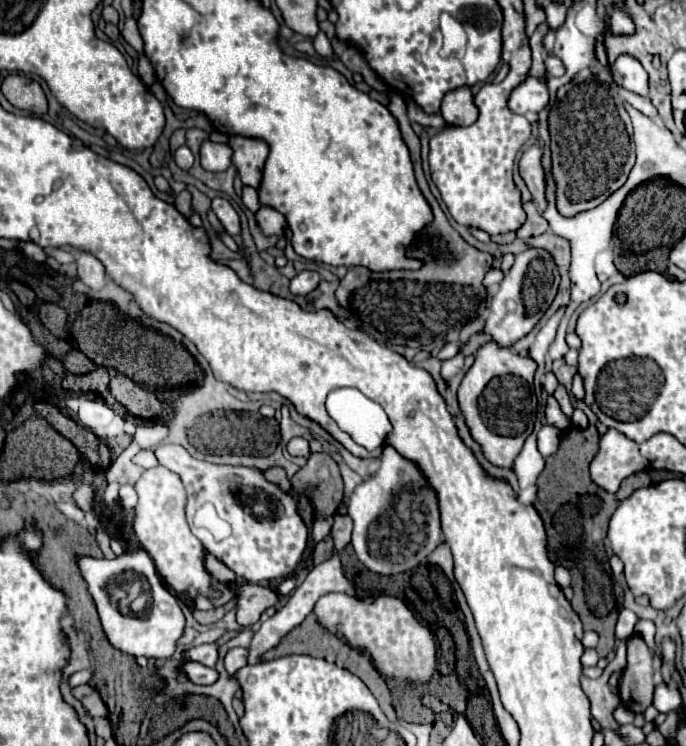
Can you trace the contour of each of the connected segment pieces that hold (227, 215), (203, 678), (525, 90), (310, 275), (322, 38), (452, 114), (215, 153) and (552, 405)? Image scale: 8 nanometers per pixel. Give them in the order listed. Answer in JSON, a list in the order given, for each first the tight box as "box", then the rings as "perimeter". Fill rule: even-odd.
[{"box":[211,198,241,236],"perimeter":[[[213,198],[211,210],[213,210],[215,216],[219,218],[219,222],[221,222],[223,228],[227,230],[227,234],[231,234],[231,236],[239,234],[239,230],[241,230],[241,226],[239,226],[239,216],[237,216],[237,212],[233,210],[233,206],[231,206],[225,198]]]},{"box":[179,662,217,684],"perimeter":[[[183,662],[179,668],[193,684],[213,684],[217,680],[217,672],[199,662]]]},{"box":[507,74,549,114],"perimeter":[[[527,74],[527,78],[511,90],[511,98],[507,100],[507,108],[515,114],[537,114],[549,102],[547,84]]]},{"box":[291,270,321,296],"perimeter":[[[303,270],[303,272],[299,272],[299,274],[291,280],[291,292],[305,296],[305,294],[309,294],[313,288],[317,288],[319,280],[321,280],[321,276],[319,276],[317,272],[313,272],[313,270]]]},{"box":[313,32,333,57],"perimeter":[[[319,32],[319,34],[313,38],[313,46],[315,46],[315,50],[317,50],[319,56],[327,57],[333,54],[331,44],[329,44],[329,40],[327,40],[327,36],[325,36],[323,32]]]},{"box":[441,86,479,126],"perimeter":[[[461,86],[459,90],[447,92],[441,104],[441,116],[449,126],[471,126],[479,116],[471,88]]]},{"box":[201,140,233,172],"perimeter":[[[205,140],[201,144],[201,166],[211,172],[221,172],[231,164],[233,150],[229,144],[217,144],[211,140]]]},{"box":[545,396,567,430],"perimeter":[[[549,396],[549,400],[546,402],[545,417],[549,424],[557,426],[559,430],[567,428],[567,418],[561,414],[561,408],[559,408],[559,404],[557,404],[554,396]]]}]

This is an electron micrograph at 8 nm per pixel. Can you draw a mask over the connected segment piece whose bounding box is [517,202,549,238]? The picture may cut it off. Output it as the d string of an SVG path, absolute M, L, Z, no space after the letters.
M523 202L523 210L527 214L527 222L517 230L517 238L529 238L529 236L539 236L543 232L549 230L547 222L543 220L543 216L537 212L533 202Z

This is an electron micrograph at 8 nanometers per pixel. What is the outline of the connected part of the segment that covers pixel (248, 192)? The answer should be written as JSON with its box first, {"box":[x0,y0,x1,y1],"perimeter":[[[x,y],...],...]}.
{"box":[241,186,259,212],"perimeter":[[[243,186],[243,194],[241,194],[241,200],[243,204],[251,210],[251,212],[257,212],[259,210],[259,198],[257,198],[257,190],[251,188],[251,186]]]}

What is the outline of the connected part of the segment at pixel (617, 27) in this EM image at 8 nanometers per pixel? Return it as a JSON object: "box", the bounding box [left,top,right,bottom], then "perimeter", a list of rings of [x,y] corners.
{"box":[607,10,635,34],"perimeter":[[[615,10],[607,22],[607,32],[609,34],[635,34],[635,24],[631,22],[631,16],[627,10]]]}

